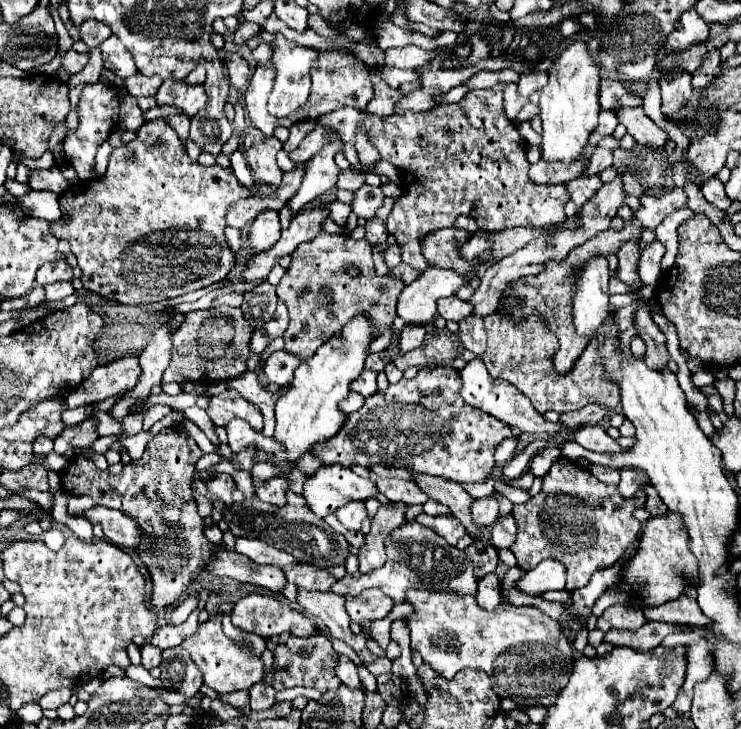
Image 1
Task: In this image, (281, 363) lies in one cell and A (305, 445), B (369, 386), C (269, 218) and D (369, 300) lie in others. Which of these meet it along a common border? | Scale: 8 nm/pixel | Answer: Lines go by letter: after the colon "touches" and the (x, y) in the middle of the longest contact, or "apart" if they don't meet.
A: touches (293, 373)
B: apart
C: apart
D: touches (293, 354)

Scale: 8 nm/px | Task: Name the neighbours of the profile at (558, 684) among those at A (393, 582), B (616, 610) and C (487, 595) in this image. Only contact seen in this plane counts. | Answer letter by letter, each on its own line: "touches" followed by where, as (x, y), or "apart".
A: touches (438, 590)
B: apart
C: touches (483, 607)

